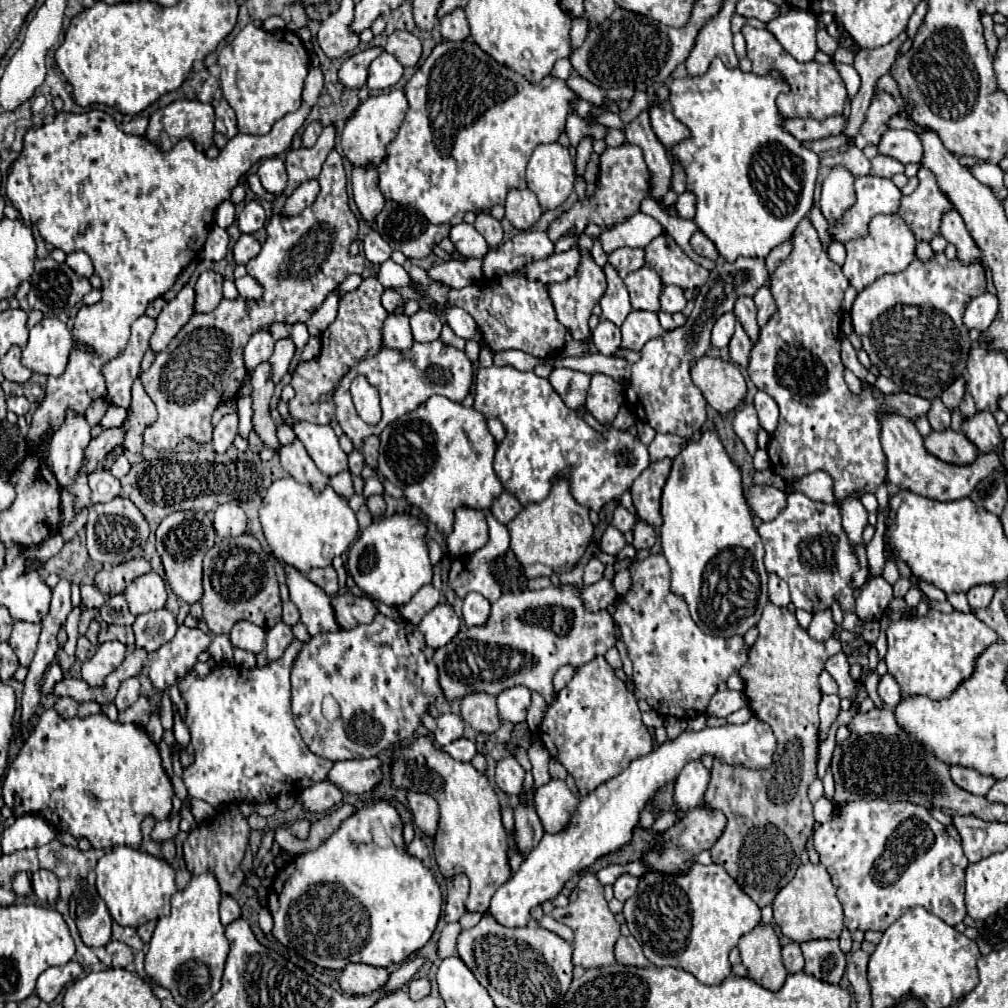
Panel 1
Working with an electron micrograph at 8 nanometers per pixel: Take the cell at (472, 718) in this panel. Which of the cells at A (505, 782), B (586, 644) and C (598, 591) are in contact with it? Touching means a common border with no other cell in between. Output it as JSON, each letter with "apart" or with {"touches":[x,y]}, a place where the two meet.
{"A":"apart","B":{"touches":[478,692]},"C":"apart"}

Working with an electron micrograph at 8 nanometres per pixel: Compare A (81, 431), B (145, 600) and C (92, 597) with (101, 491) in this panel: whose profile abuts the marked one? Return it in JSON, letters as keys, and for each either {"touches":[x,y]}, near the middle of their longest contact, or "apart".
{"A":{"touches":[89,488]},"B":"apart","C":"apart"}

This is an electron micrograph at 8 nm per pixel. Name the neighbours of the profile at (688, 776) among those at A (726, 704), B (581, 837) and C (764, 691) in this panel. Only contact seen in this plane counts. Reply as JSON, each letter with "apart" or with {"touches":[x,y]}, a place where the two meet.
{"A":"apart","B":{"touches":[684,766]},"C":{"touches":[706,786]}}

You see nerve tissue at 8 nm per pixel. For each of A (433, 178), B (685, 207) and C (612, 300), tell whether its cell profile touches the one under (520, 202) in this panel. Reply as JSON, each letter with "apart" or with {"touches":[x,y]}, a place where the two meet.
{"A":{"touches":[510,190]},"B":"apart","C":"apart"}

